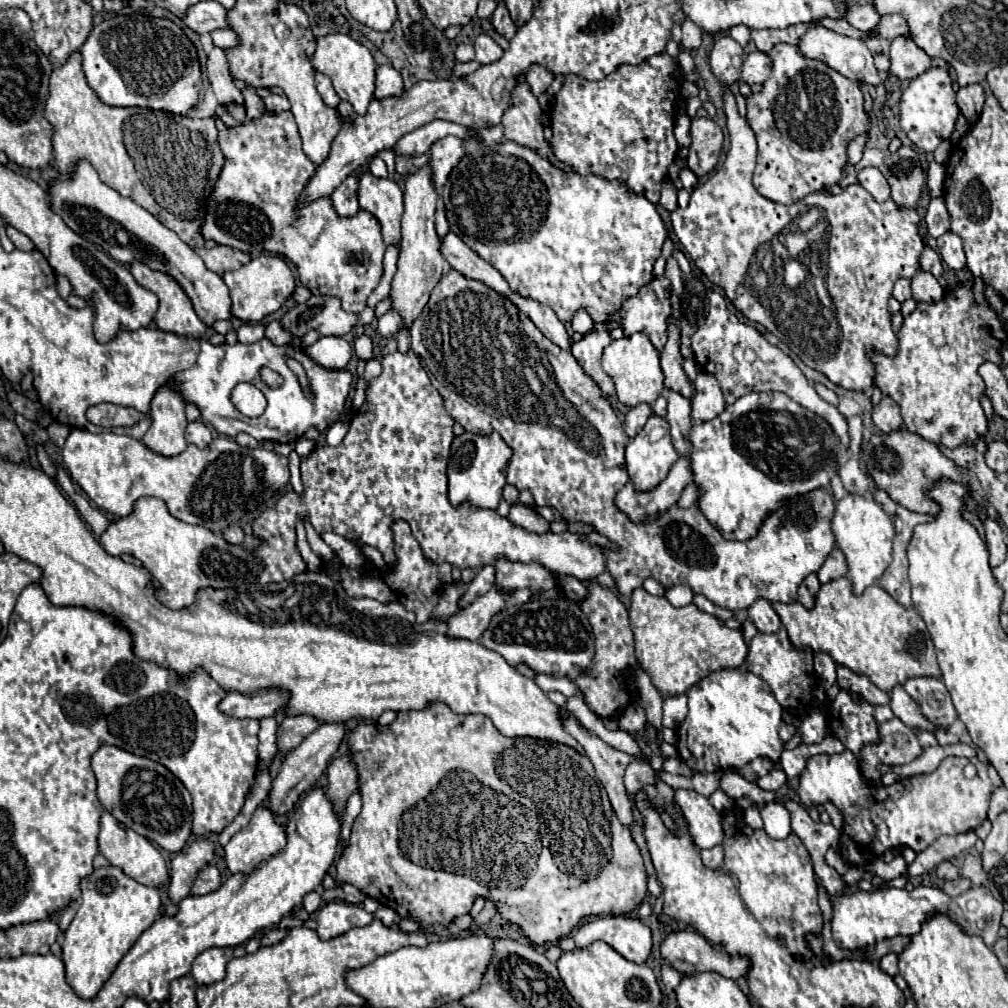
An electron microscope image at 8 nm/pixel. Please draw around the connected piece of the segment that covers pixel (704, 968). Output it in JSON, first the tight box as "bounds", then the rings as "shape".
{"bounds":[660,932,750,982],"shape":[[[670,932],[666,934],[662,946],[660,946],[660,954],[666,962],[670,962],[680,974],[688,974],[688,972],[716,972],[724,978],[730,978],[734,982],[742,982],[748,976],[750,970],[750,958],[742,956],[742,954],[728,954],[724,950],[716,950],[702,934],[694,934],[694,932]]]}

